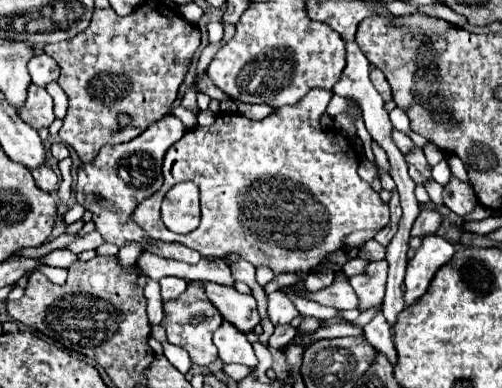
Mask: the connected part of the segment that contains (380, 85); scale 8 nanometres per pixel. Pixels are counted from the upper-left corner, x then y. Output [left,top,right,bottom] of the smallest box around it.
[370,67,392,101]

